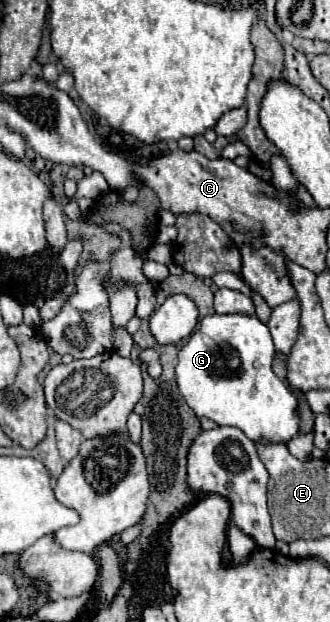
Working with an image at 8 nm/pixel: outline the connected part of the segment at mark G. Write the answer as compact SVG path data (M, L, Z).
M212 314L200 320L200 326L190 334L188 342L178 352L178 390L198 418L206 416L220 426L236 426L254 442L288 442L298 434L298 400L294 398L292 390L274 374L274 358L276 348L268 324L262 322L256 314Z

